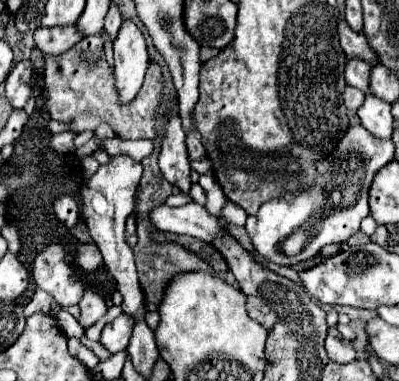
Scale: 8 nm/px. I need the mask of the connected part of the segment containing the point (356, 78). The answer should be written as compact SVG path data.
M347 60L345 66L345 80L349 86L357 86L361 92L365 92L367 96L371 96L373 92L369 90L369 74L371 74L371 66L363 60Z

